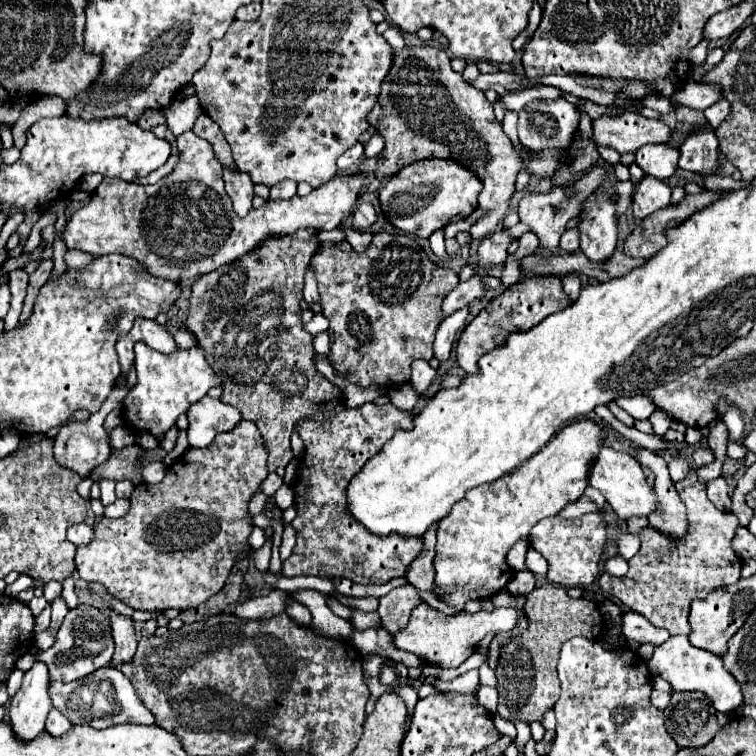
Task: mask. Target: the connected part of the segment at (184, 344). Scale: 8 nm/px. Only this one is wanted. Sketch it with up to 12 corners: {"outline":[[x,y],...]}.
{"outline":[[184,330],[173,336],[178,348],[189,349],[197,341]]}

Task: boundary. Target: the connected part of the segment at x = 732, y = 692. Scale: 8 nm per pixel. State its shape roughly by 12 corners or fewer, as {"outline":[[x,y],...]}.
{"outline":[[670,636],[646,660],[674,692],[706,694],[718,712],[744,702],[722,658]]}

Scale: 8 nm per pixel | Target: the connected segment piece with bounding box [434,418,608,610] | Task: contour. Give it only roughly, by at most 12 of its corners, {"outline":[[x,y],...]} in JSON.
{"outline":[[576,420],[438,526],[434,594],[458,610],[508,550],[584,494],[608,430]]}

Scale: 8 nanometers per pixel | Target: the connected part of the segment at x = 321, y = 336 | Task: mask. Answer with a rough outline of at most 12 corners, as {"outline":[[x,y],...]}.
{"outline":[[328,332],[314,336],[317,354],[328,357],[330,339]]}

